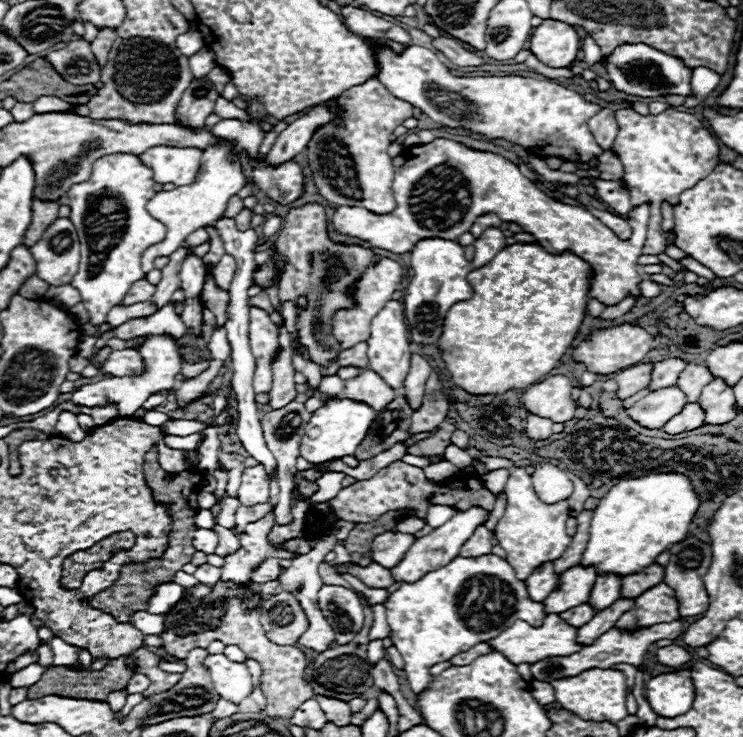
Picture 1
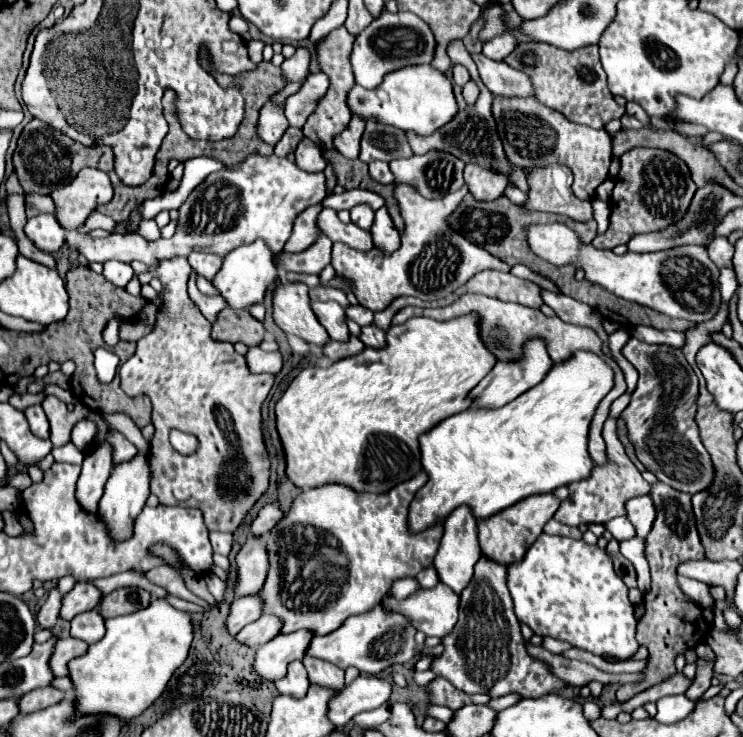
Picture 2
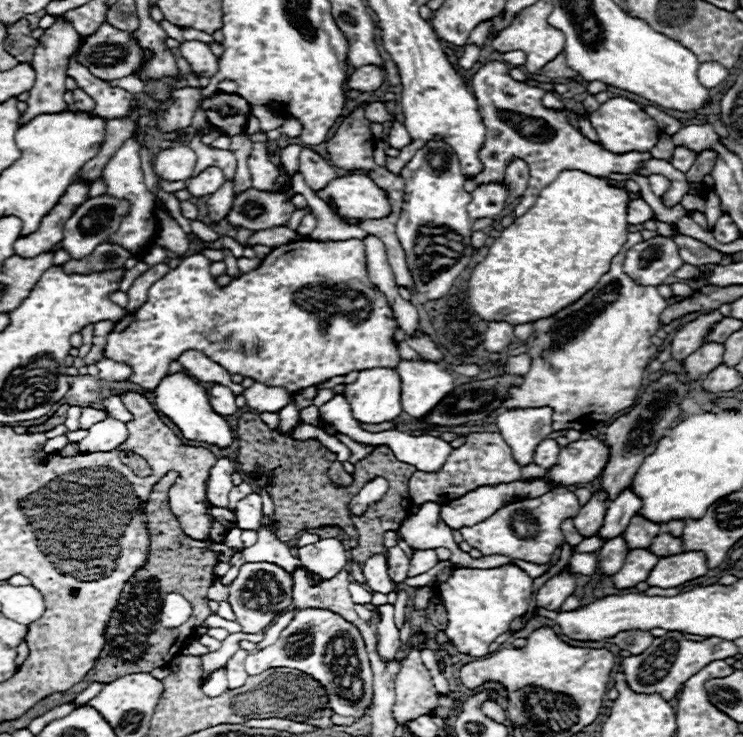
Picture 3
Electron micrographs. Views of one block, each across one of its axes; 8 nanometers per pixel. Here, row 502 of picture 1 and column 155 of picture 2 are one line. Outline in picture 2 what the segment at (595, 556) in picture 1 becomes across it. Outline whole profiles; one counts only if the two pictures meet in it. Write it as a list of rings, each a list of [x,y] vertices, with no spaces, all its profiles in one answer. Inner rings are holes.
[[[160,598],[140,612],[106,620],[106,636],[92,644],[84,656],[68,664],[78,712],[116,714],[122,720],[140,716],[164,692],[176,668],[184,664],[192,640],[194,626],[190,614],[176,610]]]

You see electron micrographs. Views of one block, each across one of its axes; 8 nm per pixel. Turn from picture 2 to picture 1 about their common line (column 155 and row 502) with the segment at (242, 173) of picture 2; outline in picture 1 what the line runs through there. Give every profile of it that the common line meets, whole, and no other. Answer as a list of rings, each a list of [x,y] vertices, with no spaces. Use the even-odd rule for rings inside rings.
[[[250,466],[244,470],[242,474],[242,484],[238,490],[238,498],[244,506],[254,506],[254,504],[266,504],[268,498],[268,488],[270,488],[270,480],[266,478],[264,468],[258,466]]]

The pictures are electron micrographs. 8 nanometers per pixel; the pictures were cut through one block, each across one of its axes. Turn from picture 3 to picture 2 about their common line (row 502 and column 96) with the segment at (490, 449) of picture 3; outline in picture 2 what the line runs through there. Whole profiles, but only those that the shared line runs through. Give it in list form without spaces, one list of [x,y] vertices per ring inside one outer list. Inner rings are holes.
[[[90,412],[88,420],[96,422],[96,424],[98,424],[98,428],[100,428],[100,432],[98,432],[98,438],[94,440],[92,448],[94,448],[96,444],[100,444],[100,442],[108,440],[108,442],[112,444],[112,448],[114,448],[114,464],[118,464],[118,462],[124,462],[124,460],[130,460],[130,458],[134,458],[134,456],[138,454],[136,446],[134,446],[132,442],[128,442],[128,440],[126,440],[126,438],[124,438],[120,432],[116,432],[116,430],[110,430],[110,428],[108,428],[108,426],[102,422],[102,418],[100,418],[96,412]]]

